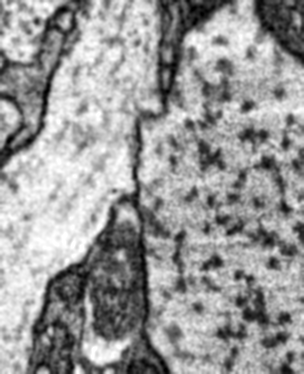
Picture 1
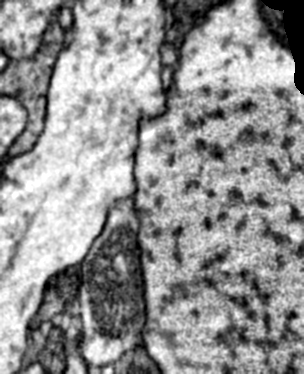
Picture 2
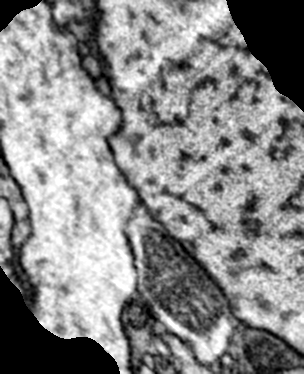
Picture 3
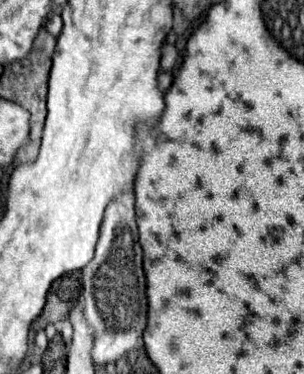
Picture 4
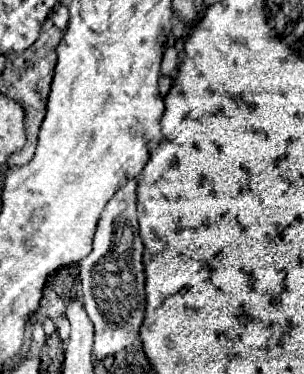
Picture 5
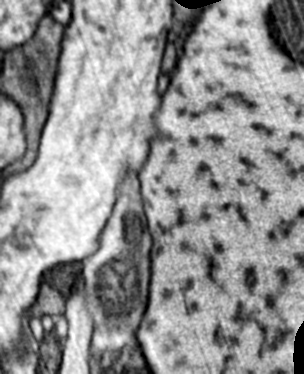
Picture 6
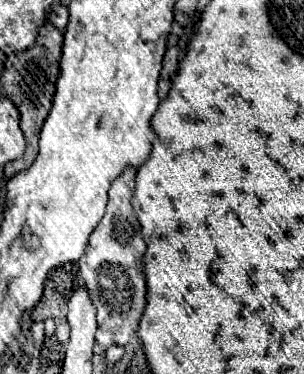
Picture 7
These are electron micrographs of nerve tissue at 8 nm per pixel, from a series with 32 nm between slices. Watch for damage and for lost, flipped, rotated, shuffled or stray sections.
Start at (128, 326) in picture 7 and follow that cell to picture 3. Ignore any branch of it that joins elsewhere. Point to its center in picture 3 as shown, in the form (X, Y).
(178, 289)

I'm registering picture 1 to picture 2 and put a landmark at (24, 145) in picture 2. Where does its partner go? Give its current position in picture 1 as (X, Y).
(22, 144)

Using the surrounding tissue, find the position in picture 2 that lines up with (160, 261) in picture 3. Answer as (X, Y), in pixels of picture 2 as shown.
(115, 253)

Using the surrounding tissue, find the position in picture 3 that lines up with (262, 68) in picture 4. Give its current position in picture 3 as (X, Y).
(174, 23)

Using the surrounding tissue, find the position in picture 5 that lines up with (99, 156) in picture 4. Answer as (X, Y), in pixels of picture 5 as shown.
(102, 161)

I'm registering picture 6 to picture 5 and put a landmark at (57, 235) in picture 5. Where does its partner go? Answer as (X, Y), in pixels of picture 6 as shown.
(55, 234)

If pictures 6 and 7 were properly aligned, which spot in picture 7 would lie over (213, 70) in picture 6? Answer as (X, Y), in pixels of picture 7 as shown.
(215, 70)

